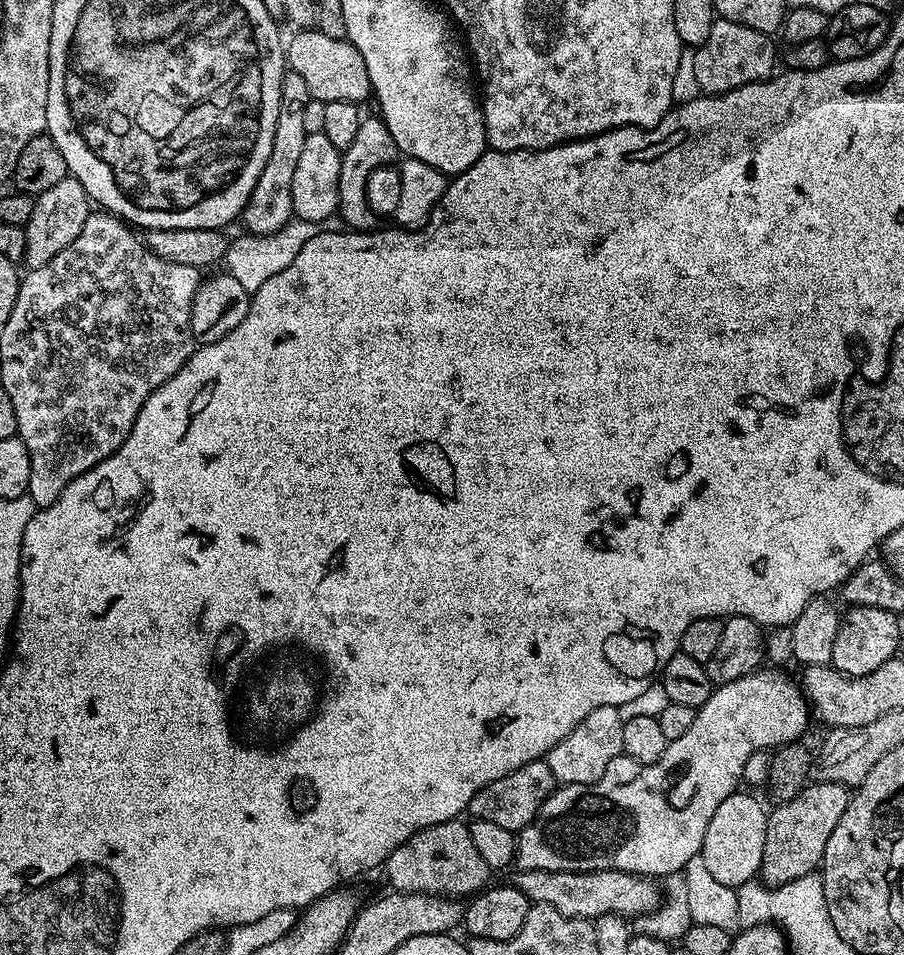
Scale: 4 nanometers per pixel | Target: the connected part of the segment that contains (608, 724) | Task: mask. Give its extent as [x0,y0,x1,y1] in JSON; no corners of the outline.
[547,706,624,785]

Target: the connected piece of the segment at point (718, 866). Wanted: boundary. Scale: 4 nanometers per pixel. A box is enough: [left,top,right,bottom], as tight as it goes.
[701,790,768,889]

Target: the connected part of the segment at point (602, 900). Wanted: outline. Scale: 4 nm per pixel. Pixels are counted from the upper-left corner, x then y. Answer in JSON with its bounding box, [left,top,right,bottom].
[514,868,662,922]

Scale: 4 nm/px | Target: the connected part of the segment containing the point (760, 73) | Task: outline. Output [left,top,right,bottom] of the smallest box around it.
[694,18,778,94]

